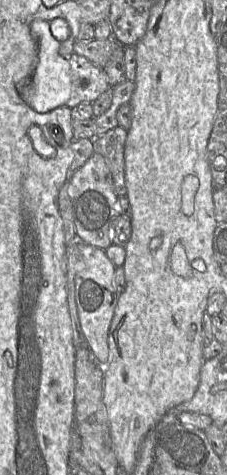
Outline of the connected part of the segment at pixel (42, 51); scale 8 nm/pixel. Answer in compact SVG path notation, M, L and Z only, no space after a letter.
M35 19L30 24L31 34L37 41L38 61L30 83L25 89L25 100L37 112L49 112L67 104L72 92L72 73L69 60L59 53L60 42L50 29L50 22Z

